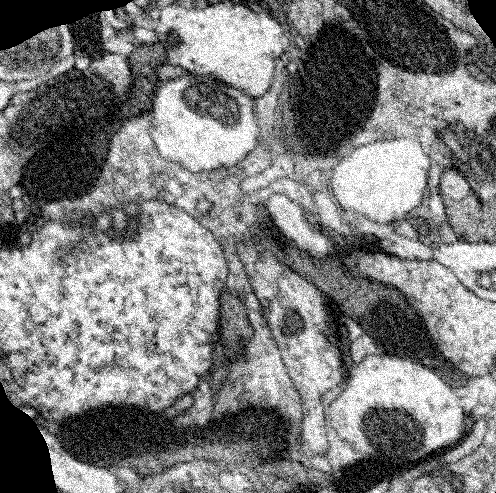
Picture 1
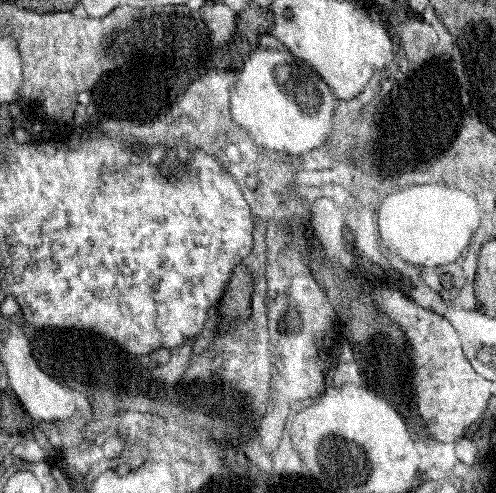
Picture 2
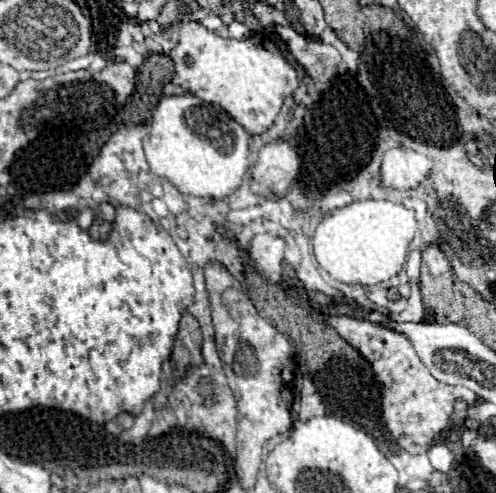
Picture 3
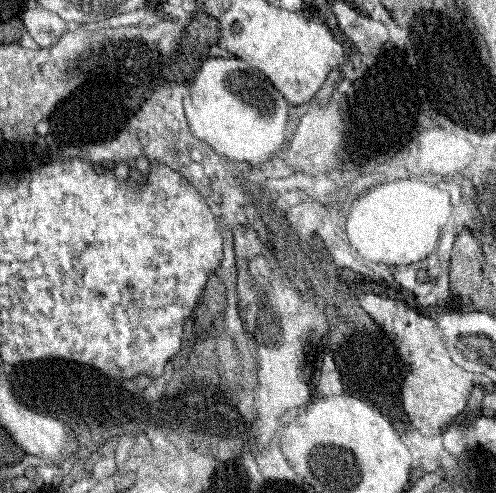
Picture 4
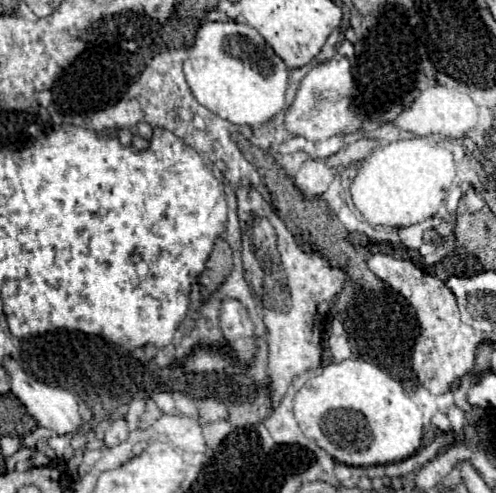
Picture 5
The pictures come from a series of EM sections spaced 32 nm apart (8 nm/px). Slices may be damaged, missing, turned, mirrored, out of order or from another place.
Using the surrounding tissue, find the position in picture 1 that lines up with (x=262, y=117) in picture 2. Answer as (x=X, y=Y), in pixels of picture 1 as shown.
(x=188, y=143)

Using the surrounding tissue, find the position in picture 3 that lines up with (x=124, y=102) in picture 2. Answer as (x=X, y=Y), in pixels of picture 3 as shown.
(x=43, y=176)

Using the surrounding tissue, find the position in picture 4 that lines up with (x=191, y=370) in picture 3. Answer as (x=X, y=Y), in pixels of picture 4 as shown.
(x=213, y=334)

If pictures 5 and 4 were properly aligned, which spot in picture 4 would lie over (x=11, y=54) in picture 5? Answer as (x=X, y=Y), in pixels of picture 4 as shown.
(x=11, y=83)

